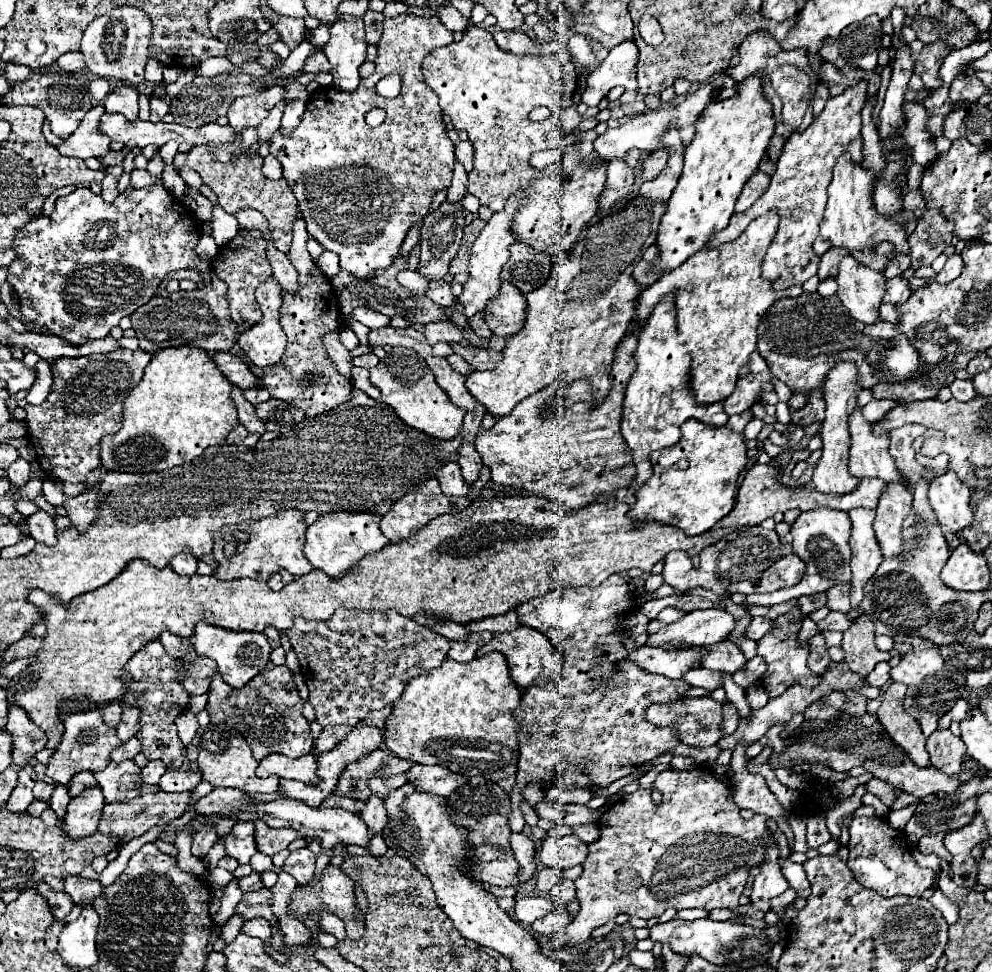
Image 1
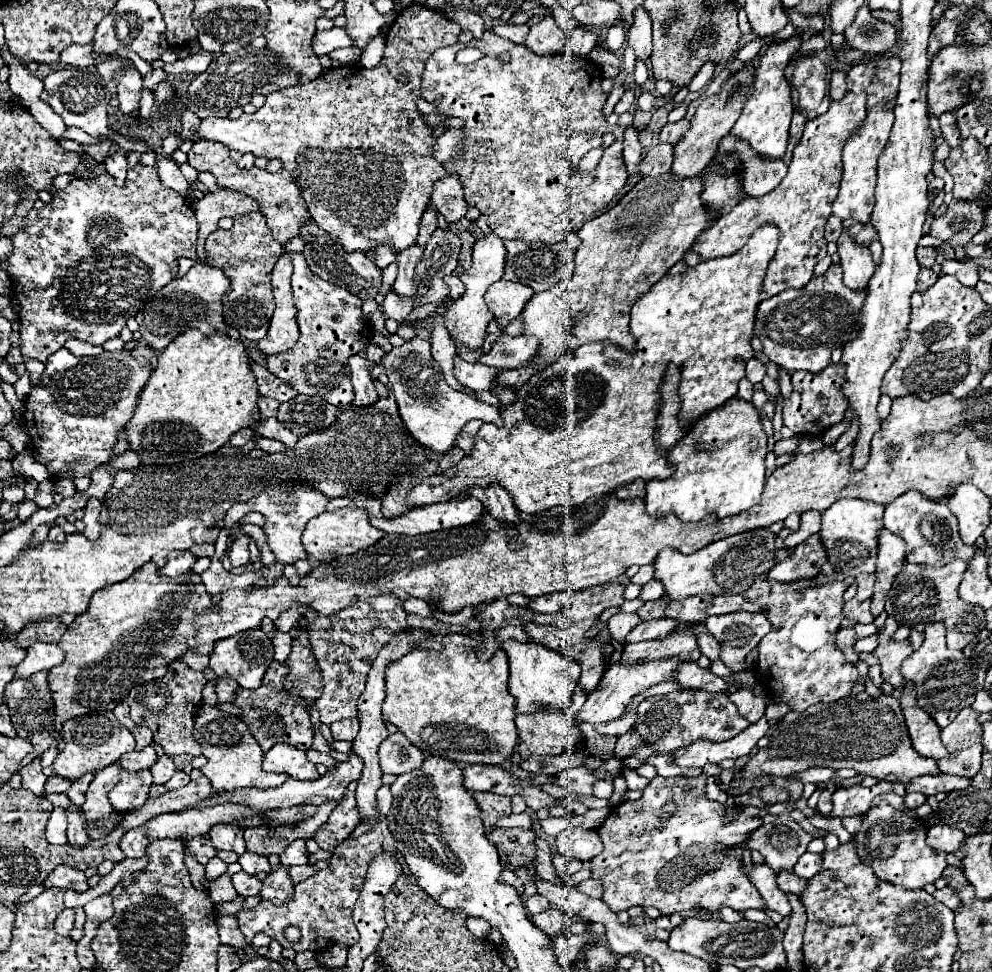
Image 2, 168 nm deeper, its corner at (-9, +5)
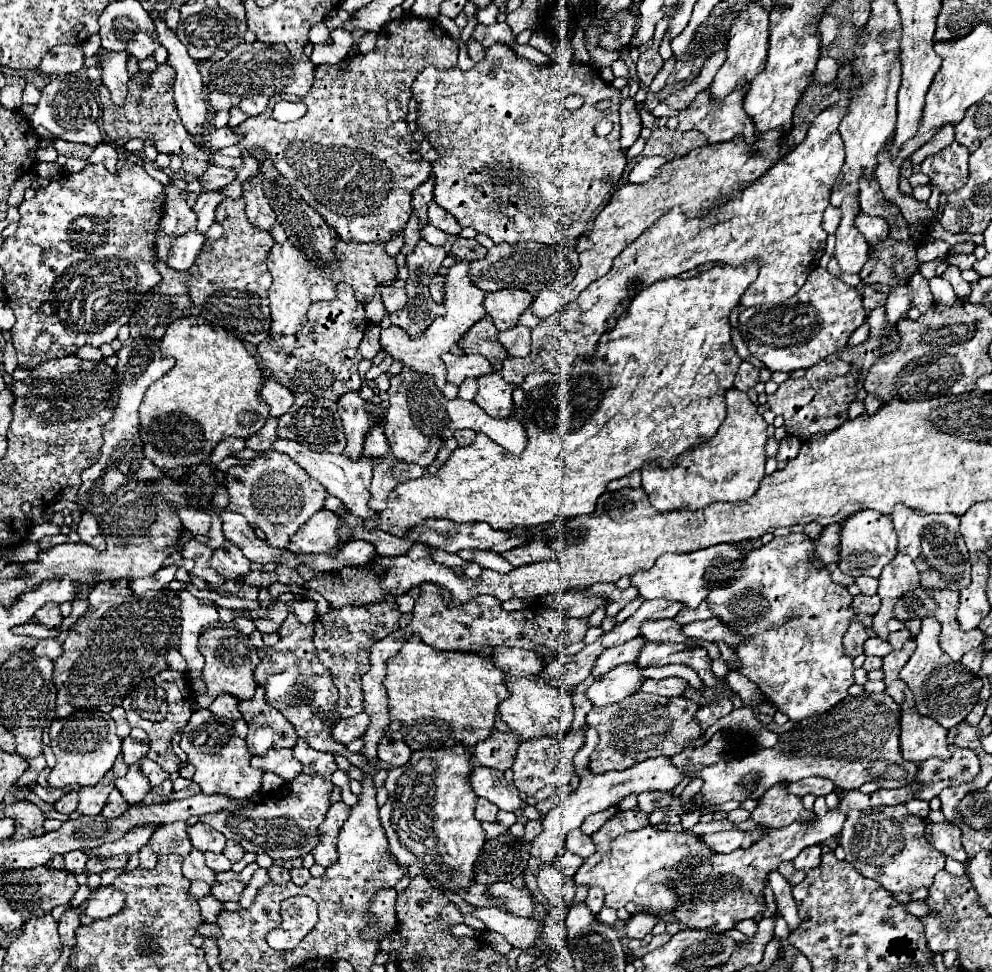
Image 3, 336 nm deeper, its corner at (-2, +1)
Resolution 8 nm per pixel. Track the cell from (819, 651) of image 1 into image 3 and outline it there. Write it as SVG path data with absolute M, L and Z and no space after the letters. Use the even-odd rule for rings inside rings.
M854 622L854 624L846 630L846 636L844 636L844 642L842 642L846 656L850 656L850 658L860 656L860 654L864 652L864 640L866 640L866 638L868 638L868 634L866 634L864 626L862 626L860 622Z

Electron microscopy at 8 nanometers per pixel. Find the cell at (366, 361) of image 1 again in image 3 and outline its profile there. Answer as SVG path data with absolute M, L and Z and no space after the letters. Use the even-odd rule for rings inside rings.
M370 324L362 342L360 342L360 354L366 358L366 360L372 360L378 352L380 352L380 326L378 324Z

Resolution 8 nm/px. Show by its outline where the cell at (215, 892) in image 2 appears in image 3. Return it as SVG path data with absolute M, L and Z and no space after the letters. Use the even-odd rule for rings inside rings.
M192 848L192 852L184 858L182 872L184 872L184 876L188 880L204 880L208 884L214 884L216 882L216 872L206 866L204 852L198 852L196 848Z

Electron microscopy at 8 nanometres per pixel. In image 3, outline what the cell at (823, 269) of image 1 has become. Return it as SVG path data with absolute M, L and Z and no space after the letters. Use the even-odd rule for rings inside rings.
M860 212L860 214L856 216L854 226L864 234L864 238L866 238L866 242L868 242L870 246L886 240L888 230L890 230L890 228L888 228L888 222L886 222L884 218L868 216L868 214L864 214L864 212Z

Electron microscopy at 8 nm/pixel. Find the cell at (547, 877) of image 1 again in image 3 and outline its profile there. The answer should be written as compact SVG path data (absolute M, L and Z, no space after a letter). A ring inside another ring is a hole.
M564 848L556 858L554 858L554 862L552 862L564 876L574 876L576 874L576 870L582 866L582 858L580 856L576 856L576 854L572 854L568 848Z

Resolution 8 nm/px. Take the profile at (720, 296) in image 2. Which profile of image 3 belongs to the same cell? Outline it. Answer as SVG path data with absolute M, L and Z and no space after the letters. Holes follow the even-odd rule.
M750 260L750 262L746 262L746 264L738 266L738 268L734 268L730 264L716 264L710 270L702 272L702 274L698 274L694 278L686 278L686 280L668 278L668 280L658 280L652 286L642 288L634 296L634 300L630 302L628 314L624 314L618 320L618 324L614 326L612 332L606 332L600 338L598 348L594 350L594 354L588 360L576 360L574 362L574 368L572 368L570 376L560 376L560 378L552 380L552 372L536 372L536 374L532 372L514 390L514 394L512 394L514 410L512 410L510 418L518 420L524 426L526 434L528 434L528 444L526 444L526 448L524 448L524 452L520 456L508 454L494 440L488 440L484 434L478 432L476 440L472 444L468 444L468 446L456 448L450 454L448 462L436 474L426 474L426 476L422 476L418 480L408 480L408 482L396 486L390 492L390 496L388 496L386 510L382 510L378 514L380 516L378 524L366 522L366 528L368 530L378 528L378 530L390 532L394 536L404 536L412 526L416 526L418 522L422 522L426 518L432 518L432 516L434 518L450 518L454 522L488 522L494 530L506 530L506 528L512 528L512 526L530 528L530 526L546 524L546 522L552 522L552 520L566 520L566 518L574 518L574 516L580 516L580 514L594 512L596 500L606 490L606 484L610 480L618 480L622 476L628 476L634 470L642 470L644 464L648 464L648 462L656 462L656 466L660 466L660 468L674 466L676 460L678 460L678 456L682 452L686 452L688 448L694 448L696 444L700 444L704 440L710 440L716 434L716 430L720 428L720 424L724 422L724 416L726 416L724 394L732 386L734 376L738 372L738 366L742 362L742 358L736 354L736 348L734 348L732 338L730 338L730 330L732 330L732 326L730 326L730 312L740 306L740 296L744 294L744 290L748 288L748 284L756 280L758 270L760 270L760 264L756 260Z

